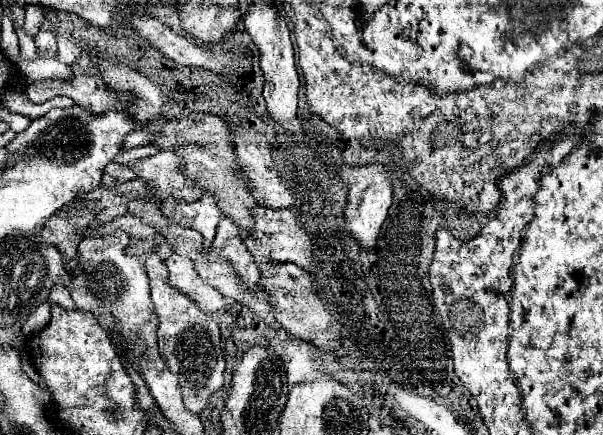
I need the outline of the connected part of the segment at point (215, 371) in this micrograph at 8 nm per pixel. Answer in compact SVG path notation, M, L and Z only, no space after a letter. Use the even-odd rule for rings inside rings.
M153 248L145 260L149 284L151 284L151 298L155 304L155 312L159 316L159 350L165 358L169 370L179 378L183 402L193 412L199 414L207 400L223 386L223 370L225 370L225 358L221 350L221 338L219 338L219 326L209 314L203 314L193 300L187 300L183 292L177 292L171 284L167 284L167 268L163 260L157 254L157 248Z

